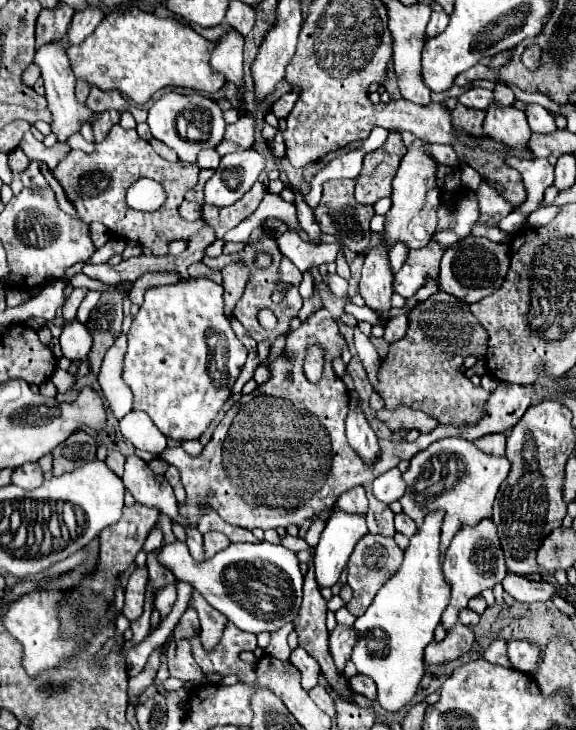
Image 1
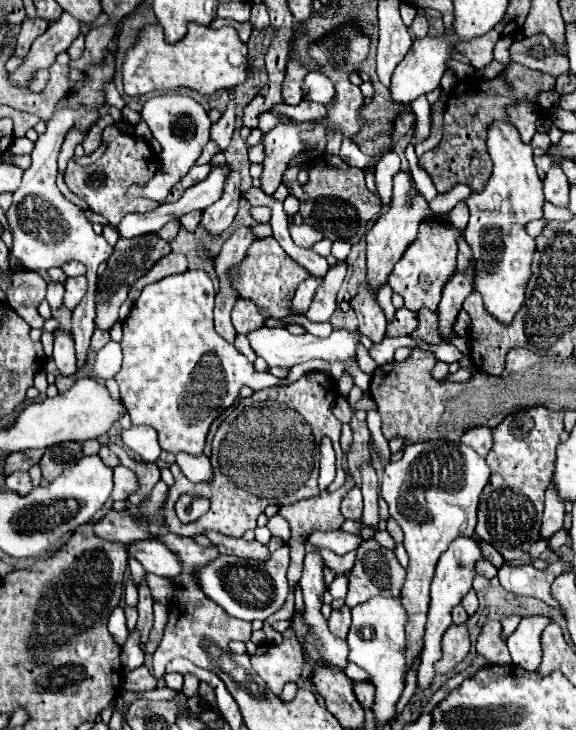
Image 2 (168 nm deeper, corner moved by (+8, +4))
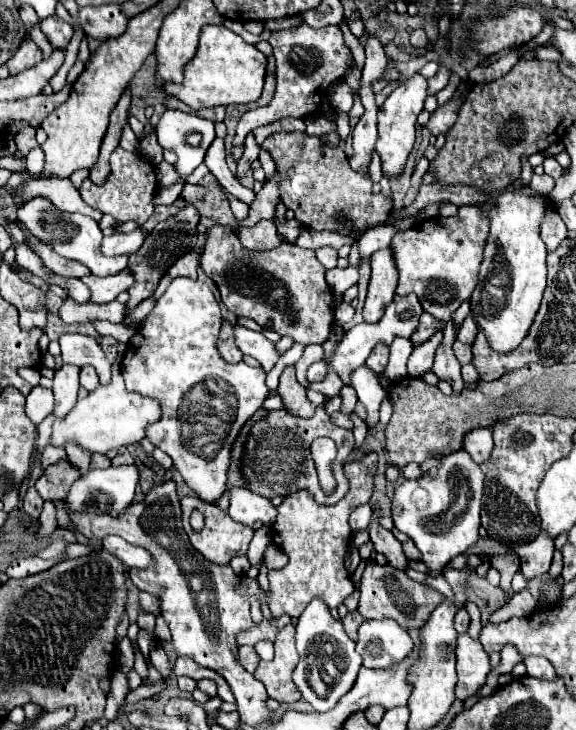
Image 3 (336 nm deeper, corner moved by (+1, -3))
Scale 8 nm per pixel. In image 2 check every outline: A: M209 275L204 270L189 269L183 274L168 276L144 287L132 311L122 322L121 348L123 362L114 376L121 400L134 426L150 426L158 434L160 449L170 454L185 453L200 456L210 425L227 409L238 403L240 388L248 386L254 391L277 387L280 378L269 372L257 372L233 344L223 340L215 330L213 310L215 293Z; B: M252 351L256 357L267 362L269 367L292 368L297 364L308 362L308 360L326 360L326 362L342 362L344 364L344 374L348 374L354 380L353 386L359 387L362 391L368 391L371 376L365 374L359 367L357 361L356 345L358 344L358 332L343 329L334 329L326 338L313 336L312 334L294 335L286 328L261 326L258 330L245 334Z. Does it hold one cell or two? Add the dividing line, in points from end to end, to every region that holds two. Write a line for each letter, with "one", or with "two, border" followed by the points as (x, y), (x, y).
A: one
B: one

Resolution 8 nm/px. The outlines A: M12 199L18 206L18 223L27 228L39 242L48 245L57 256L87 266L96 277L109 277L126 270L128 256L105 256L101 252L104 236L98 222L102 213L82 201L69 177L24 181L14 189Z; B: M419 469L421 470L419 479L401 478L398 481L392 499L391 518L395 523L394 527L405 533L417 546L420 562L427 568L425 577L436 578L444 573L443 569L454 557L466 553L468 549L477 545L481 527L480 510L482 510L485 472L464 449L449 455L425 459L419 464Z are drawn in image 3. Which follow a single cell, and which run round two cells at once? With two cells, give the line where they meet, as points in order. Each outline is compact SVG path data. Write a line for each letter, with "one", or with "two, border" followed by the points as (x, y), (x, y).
A: two, border (17, 205), (37, 195), (45, 196), (62, 210), (81, 212), (98, 221)
B: one

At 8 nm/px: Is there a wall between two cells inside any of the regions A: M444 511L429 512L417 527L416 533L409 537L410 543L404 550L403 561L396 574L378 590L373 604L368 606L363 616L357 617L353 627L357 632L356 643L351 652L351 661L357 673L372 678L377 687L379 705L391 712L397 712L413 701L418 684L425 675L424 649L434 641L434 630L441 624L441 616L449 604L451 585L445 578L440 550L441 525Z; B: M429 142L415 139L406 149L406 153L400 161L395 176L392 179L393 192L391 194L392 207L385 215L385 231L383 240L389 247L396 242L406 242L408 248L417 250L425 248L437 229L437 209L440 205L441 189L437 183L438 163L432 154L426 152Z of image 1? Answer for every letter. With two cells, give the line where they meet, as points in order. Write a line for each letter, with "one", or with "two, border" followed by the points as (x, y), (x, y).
A: one
B: one

